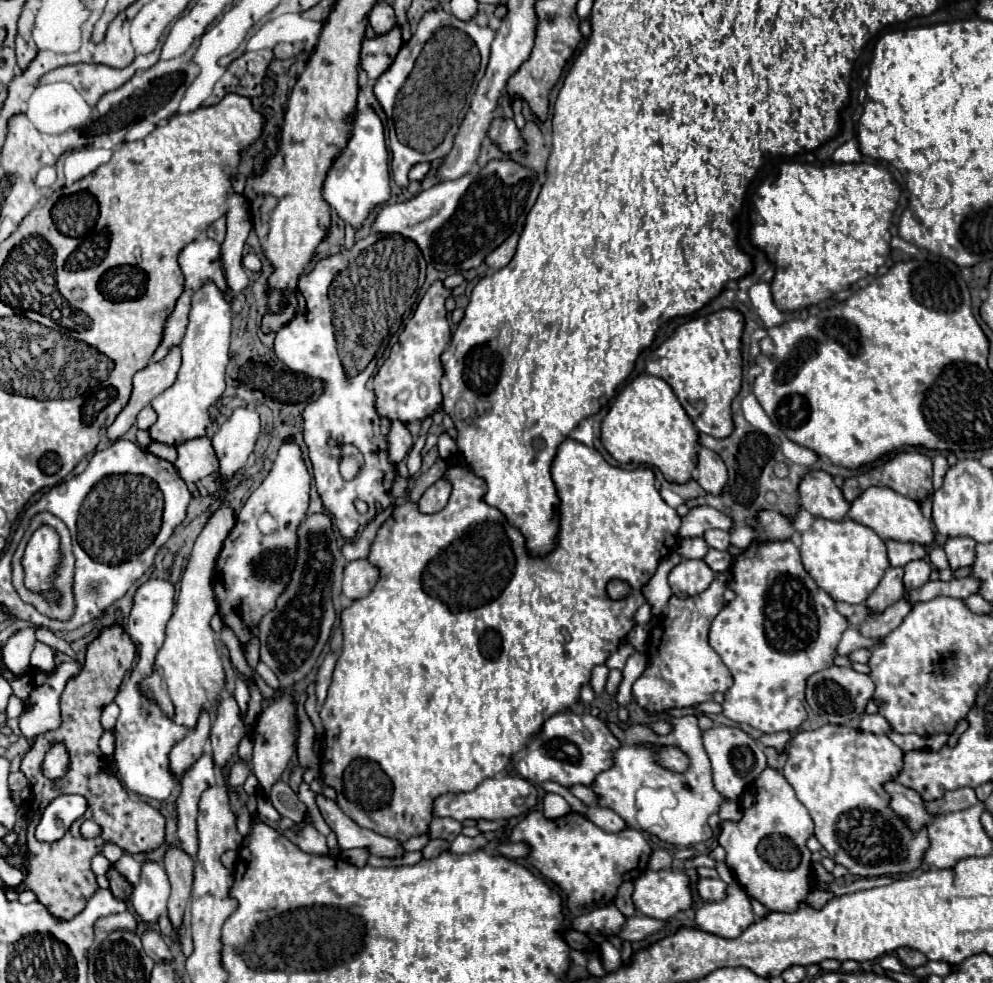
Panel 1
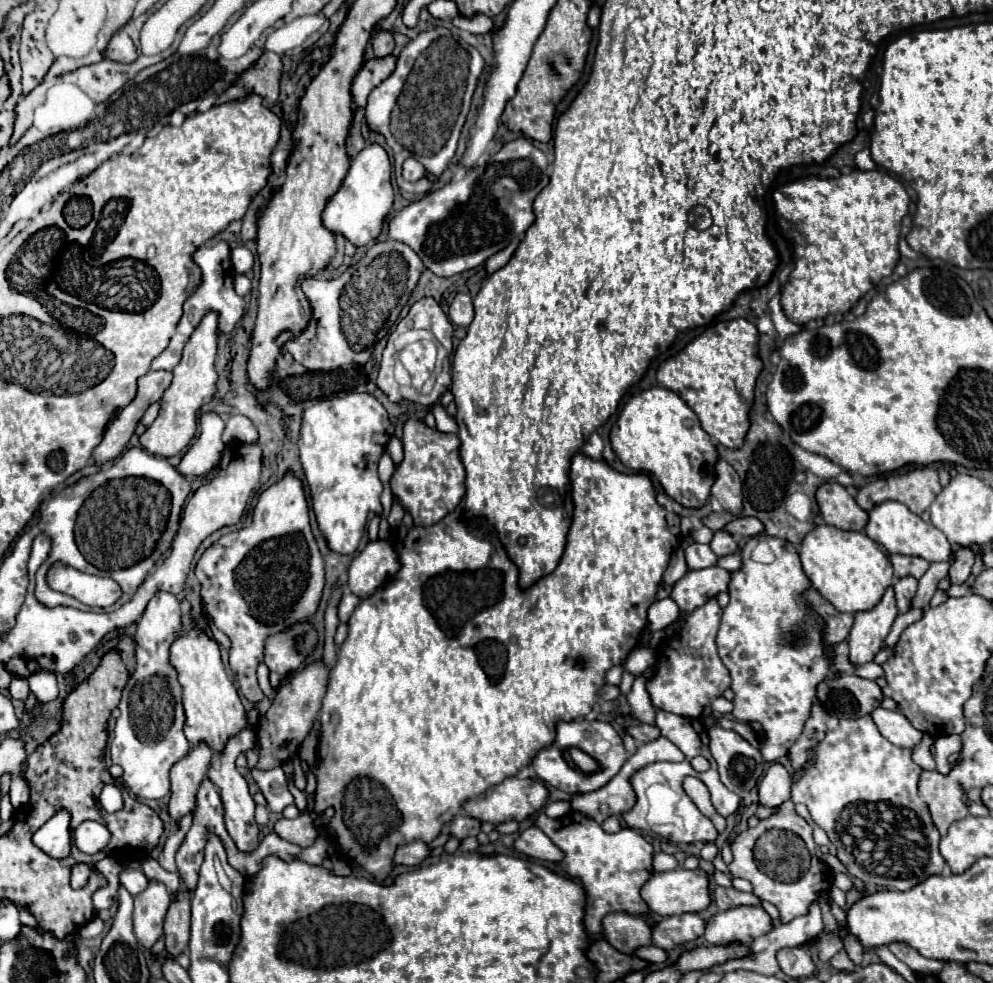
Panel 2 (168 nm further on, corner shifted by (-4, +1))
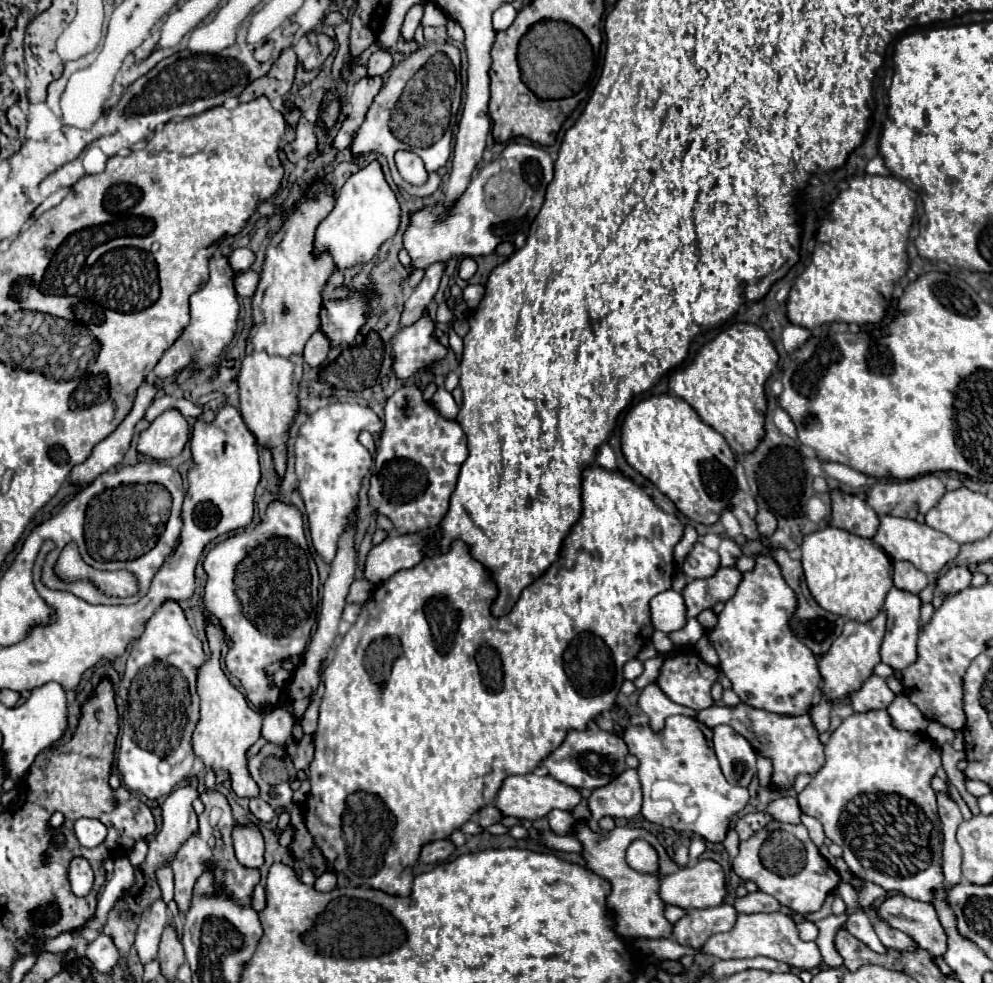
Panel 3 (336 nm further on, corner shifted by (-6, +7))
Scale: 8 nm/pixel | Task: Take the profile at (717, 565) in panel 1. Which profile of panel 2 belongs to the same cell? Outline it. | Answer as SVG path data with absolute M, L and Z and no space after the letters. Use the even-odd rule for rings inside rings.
M733 553L733 555L725 555L725 557L721 557L721 559L719 559L719 563L717 563L717 565L733 573L733 571L737 571L737 569L741 567L741 555L739 555L739 553Z

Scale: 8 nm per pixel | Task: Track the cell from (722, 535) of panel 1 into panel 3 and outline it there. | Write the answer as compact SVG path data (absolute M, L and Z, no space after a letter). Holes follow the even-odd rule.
M723 537L721 545L719 545L719 557L721 557L723 567L733 567L735 559L741 557L741 549L731 537Z

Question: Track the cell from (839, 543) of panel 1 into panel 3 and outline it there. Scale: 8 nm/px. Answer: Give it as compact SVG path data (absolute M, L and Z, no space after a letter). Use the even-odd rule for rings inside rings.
M827 525L815 533L809 533L801 545L803 551L803 569L805 581L815 597L815 601L835 615L855 621L873 619L885 603L891 581L891 559L887 553L873 543L873 539L865 539L833 525Z

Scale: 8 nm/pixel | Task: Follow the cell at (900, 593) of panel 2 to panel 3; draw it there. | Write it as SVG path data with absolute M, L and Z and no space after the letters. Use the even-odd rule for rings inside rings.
M891 589L885 601L887 633L881 645L881 661L893 669L905 669L915 663L917 633L919 633L921 599L903 589Z

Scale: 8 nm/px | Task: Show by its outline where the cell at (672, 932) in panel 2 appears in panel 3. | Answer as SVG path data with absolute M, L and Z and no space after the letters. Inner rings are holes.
M717 905L709 909L687 909L687 915L673 925L673 939L683 947L703 947L705 941L735 925L737 911L733 905Z

